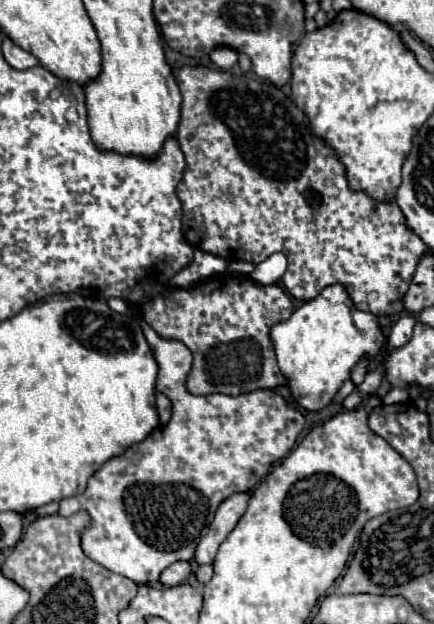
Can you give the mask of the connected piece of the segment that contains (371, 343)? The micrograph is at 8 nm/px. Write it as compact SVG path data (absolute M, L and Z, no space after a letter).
M330 285L318 297L298 307L290 319L278 323L270 331L278 367L288 379L288 387L296 403L308 411L326 407L342 383L350 379L352 369L366 357L376 359L386 343L380 321L374 313L354 307L342 285Z

